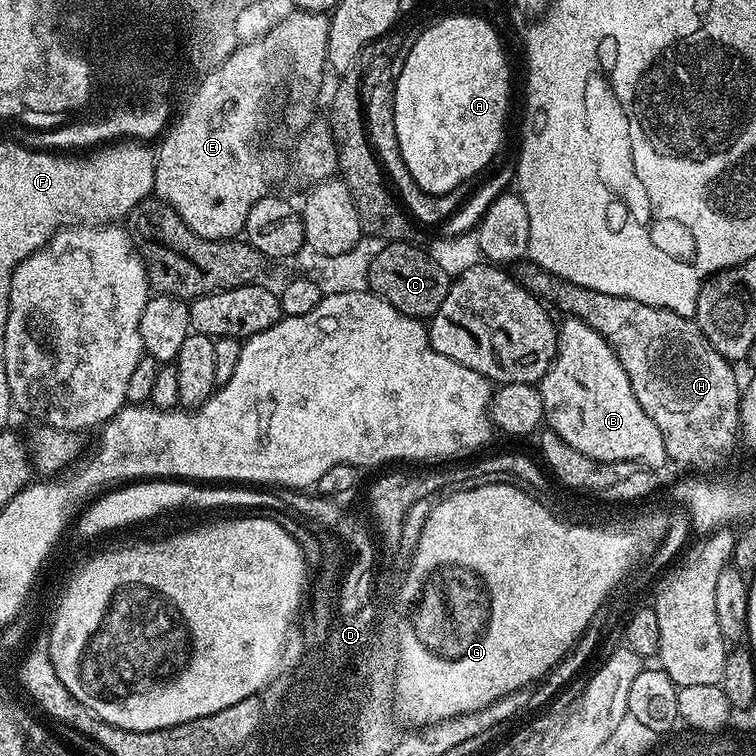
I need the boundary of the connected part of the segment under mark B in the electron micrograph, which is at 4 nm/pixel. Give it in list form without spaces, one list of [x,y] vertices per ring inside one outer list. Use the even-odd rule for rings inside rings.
[[[573,316],[559,321],[556,333],[556,357],[552,360],[552,365],[546,370],[546,374],[540,379],[538,387],[542,394],[544,419],[547,427],[551,431],[558,433],[567,444],[574,446],[574,450],[578,450],[582,454],[586,454],[590,458],[601,460],[602,462],[639,460],[640,463],[647,464],[653,470],[660,470],[663,464],[667,465],[669,463],[668,455],[666,454],[666,442],[662,442],[662,433],[658,431],[658,426],[654,426],[654,422],[650,422],[650,414],[646,414],[646,410],[642,410],[642,406],[638,406],[638,398],[634,398],[634,390],[630,386],[630,378],[626,378],[626,370],[622,370],[622,362],[618,362],[614,350],[606,342],[606,338],[602,338],[602,334],[598,334],[596,330],[590,326],[586,326],[586,322],[582,322]]]

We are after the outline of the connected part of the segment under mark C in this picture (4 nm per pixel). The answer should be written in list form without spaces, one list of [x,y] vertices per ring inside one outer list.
[[[410,242],[385,243],[384,248],[378,250],[378,254],[370,262],[368,288],[386,302],[390,302],[390,306],[394,306],[394,310],[398,310],[404,316],[431,318],[438,310],[438,306],[442,306],[442,302],[446,302],[446,294],[450,290],[453,277],[448,276],[446,270],[442,270],[442,266],[438,266],[438,262],[434,262],[425,249],[423,252],[422,249],[416,247],[420,246],[415,246]]]

